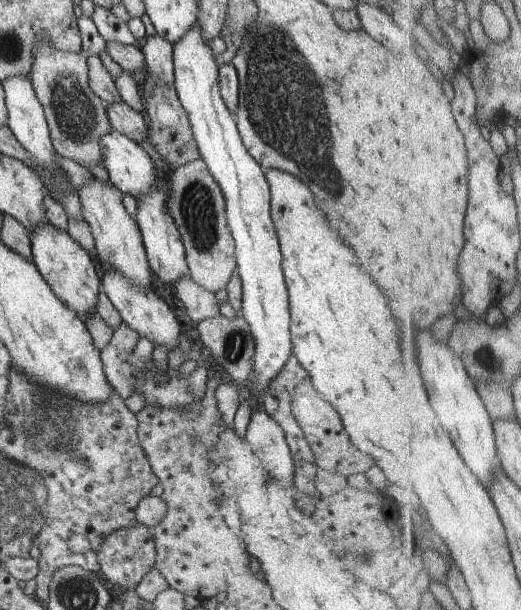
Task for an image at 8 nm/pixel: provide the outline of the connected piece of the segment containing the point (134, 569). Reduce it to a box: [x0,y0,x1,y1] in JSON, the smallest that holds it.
[97,524,157,591]

